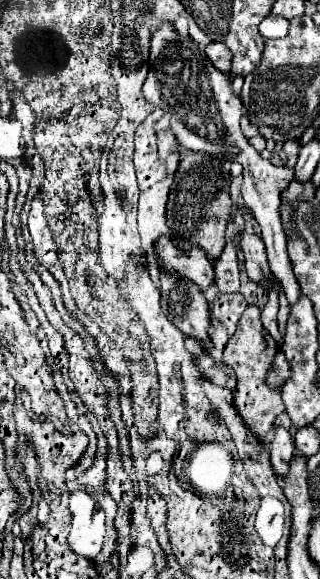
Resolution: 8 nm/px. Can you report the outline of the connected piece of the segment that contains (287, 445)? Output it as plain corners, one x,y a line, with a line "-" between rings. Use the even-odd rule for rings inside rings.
273,428
271,438
271,466
275,474
285,476
289,472
289,462
295,456
295,444
285,428

